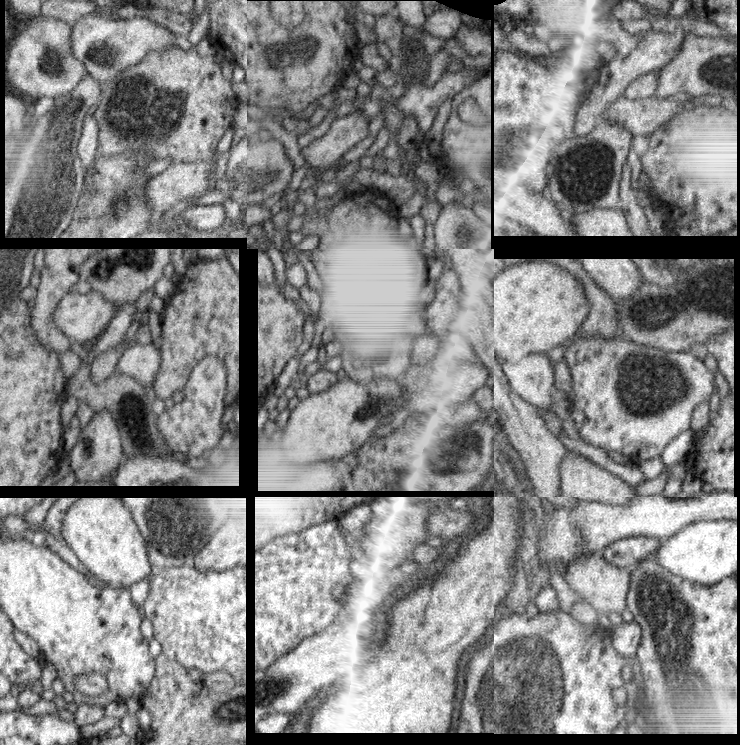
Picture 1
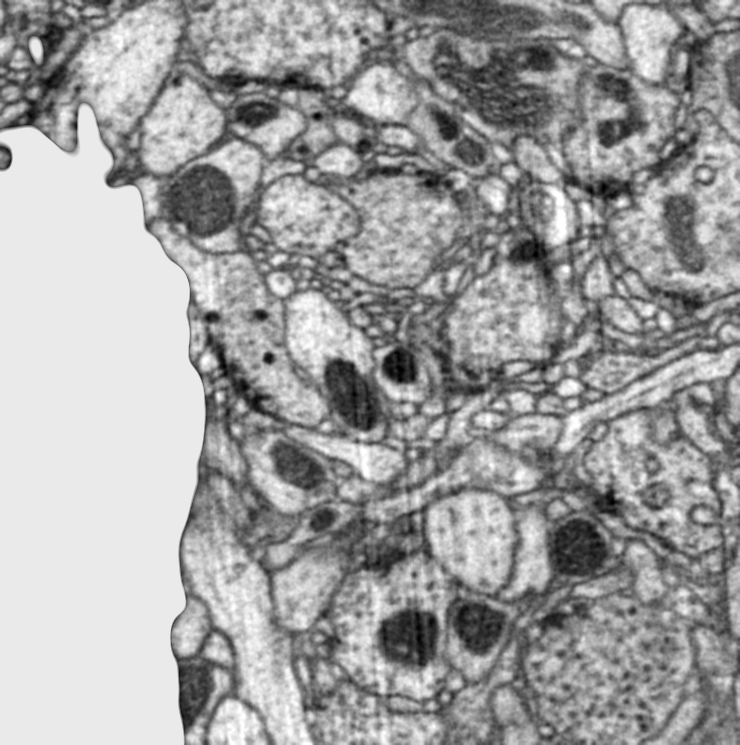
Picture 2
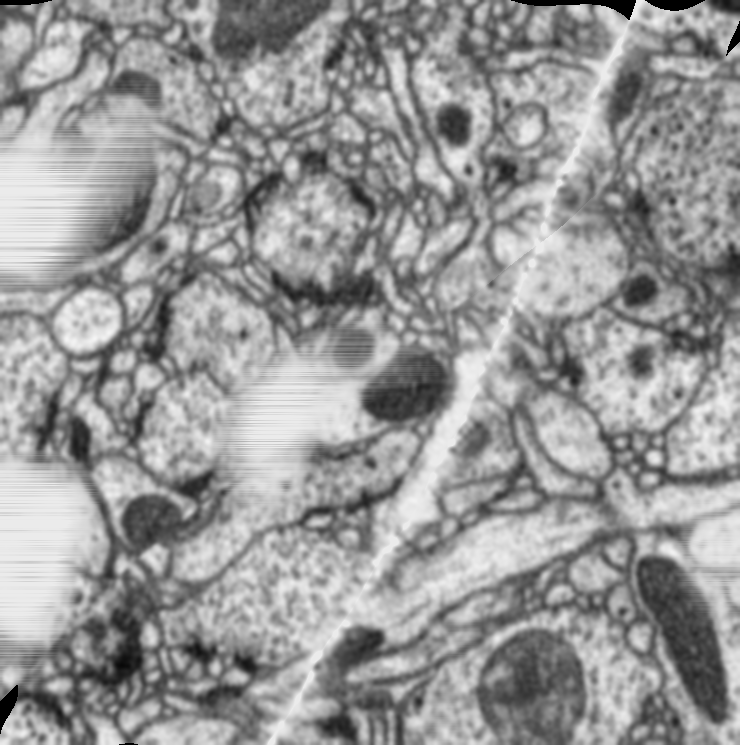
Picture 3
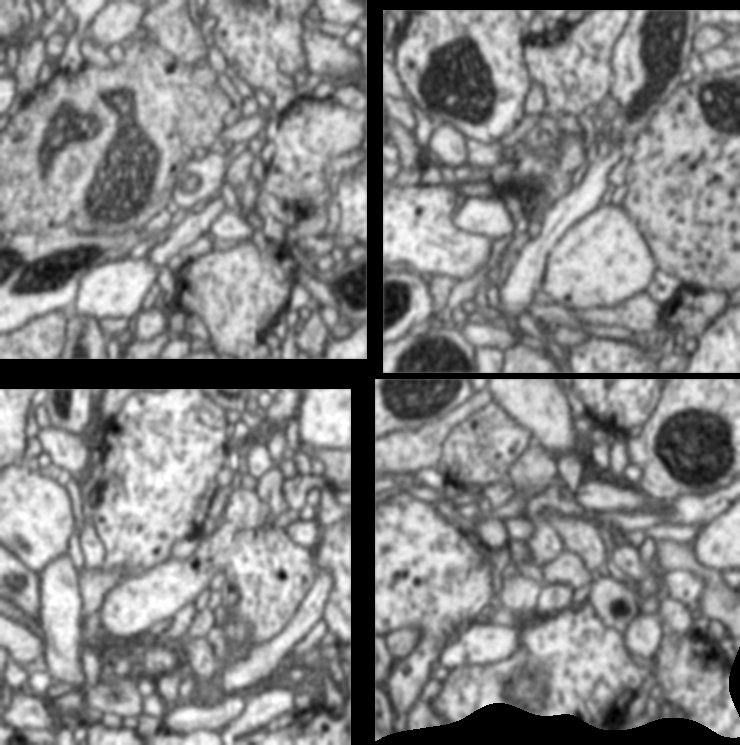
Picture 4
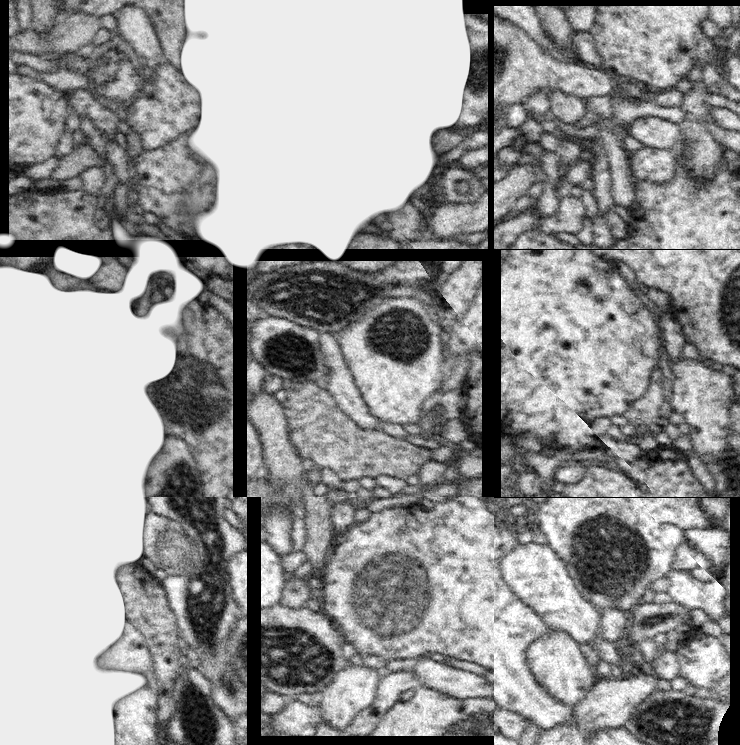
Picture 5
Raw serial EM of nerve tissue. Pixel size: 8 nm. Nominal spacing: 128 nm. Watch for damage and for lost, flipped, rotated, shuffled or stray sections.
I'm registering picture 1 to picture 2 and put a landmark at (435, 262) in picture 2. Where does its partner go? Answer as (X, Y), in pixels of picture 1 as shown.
(280, 292)

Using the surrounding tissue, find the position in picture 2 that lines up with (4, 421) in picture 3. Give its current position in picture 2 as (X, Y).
(279, 31)

